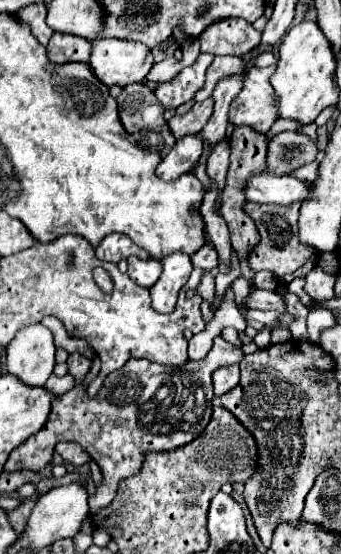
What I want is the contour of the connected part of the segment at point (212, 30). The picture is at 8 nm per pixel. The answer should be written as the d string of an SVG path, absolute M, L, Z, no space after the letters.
M223 19L213 23L199 37L201 51L211 55L243 57L261 43L261 33L243 19Z

